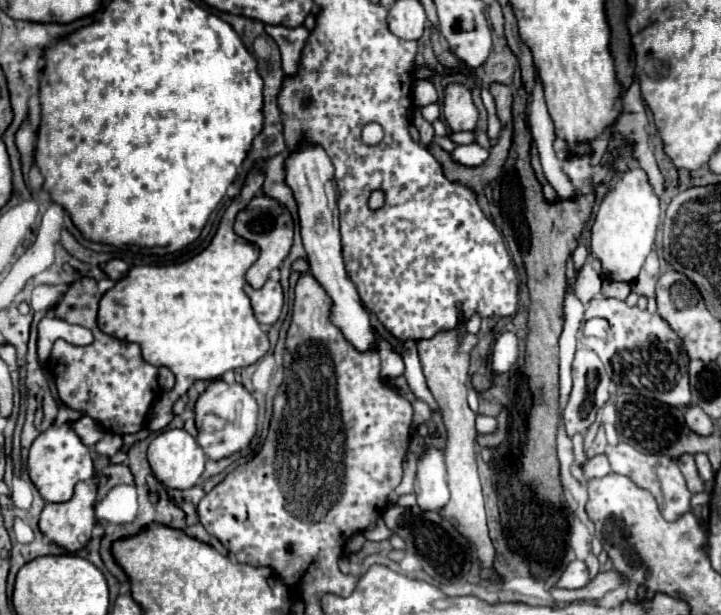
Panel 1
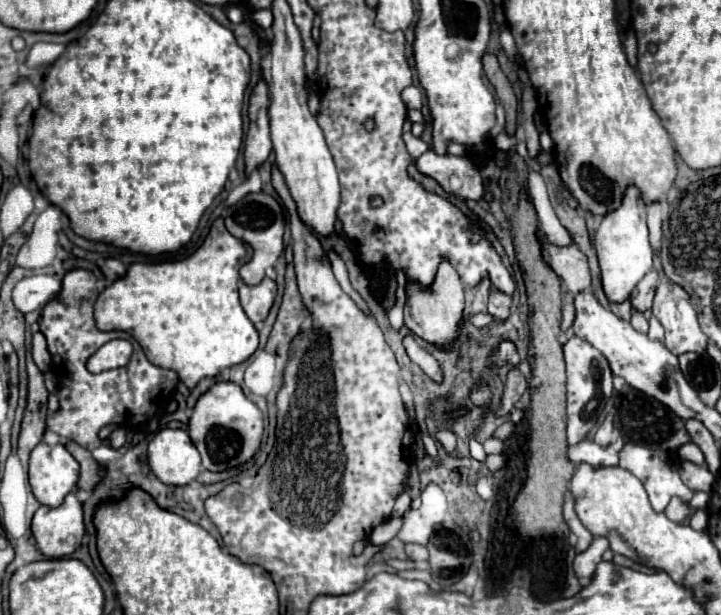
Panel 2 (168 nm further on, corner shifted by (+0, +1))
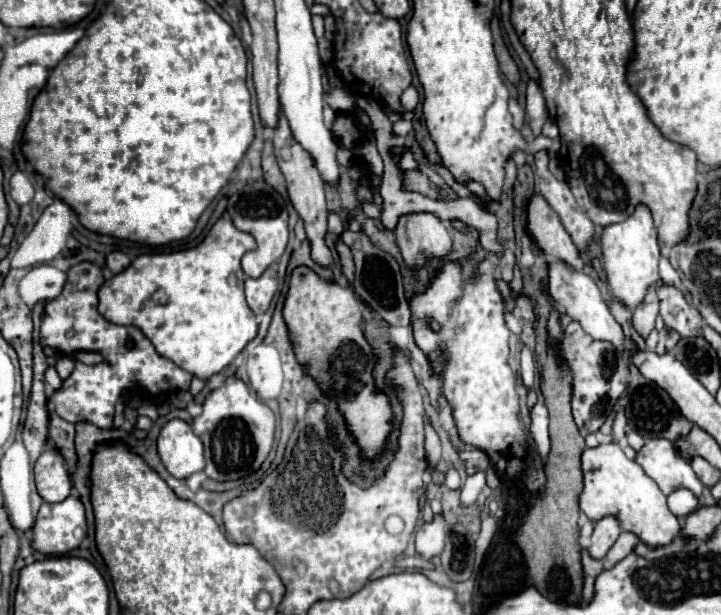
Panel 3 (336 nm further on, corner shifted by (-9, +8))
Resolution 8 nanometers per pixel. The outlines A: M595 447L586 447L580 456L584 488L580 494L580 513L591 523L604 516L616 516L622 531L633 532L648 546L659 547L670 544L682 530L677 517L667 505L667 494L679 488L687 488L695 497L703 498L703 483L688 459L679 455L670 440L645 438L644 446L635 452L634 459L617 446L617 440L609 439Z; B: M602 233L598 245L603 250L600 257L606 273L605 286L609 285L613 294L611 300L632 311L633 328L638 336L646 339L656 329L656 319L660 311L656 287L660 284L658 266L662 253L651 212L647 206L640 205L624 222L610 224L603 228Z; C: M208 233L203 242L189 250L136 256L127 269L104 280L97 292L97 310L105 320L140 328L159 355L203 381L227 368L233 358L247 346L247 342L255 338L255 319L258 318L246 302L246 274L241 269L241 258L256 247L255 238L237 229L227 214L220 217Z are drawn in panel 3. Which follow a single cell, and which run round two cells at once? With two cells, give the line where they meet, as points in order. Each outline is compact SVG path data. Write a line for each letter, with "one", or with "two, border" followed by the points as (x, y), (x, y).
A: two, border (634, 458), (634, 461), (666, 494)
B: two, border (655, 287), (653, 286), (646, 293), (638, 306), (632, 311)
C: one

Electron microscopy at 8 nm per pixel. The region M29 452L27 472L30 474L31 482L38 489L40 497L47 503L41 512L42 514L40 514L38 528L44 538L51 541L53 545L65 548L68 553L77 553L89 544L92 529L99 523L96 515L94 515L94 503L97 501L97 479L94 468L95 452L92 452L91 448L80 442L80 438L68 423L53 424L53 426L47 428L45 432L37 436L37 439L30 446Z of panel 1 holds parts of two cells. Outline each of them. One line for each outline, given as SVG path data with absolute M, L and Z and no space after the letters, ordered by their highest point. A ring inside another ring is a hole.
M68 423L53 424L37 436L27 460L27 472L30 480L46 503L61 503L70 500L74 487L79 482L96 478L94 468L95 452L84 446L80 438Z
M97 479L79 482L74 487L72 498L61 503L47 503L40 514L38 528L53 545L65 548L68 553L77 553L91 541L92 529L99 522L94 515L97 499Z

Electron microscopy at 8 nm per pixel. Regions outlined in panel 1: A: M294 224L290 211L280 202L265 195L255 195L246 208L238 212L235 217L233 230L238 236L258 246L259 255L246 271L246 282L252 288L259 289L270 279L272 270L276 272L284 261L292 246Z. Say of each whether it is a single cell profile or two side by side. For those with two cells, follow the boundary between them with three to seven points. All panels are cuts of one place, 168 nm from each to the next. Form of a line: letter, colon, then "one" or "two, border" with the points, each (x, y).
A: one

